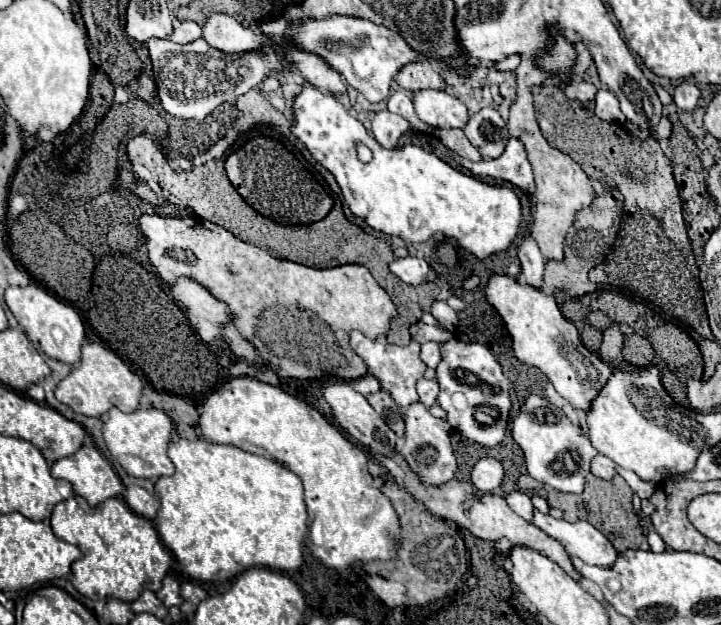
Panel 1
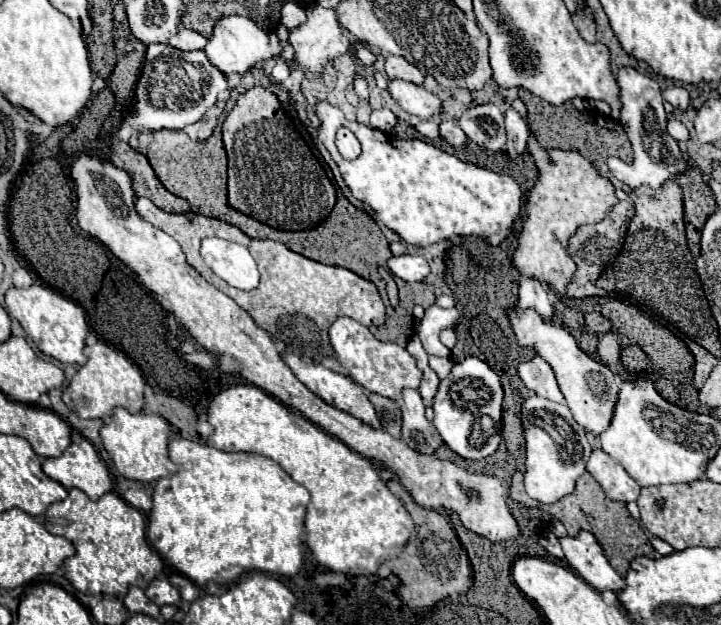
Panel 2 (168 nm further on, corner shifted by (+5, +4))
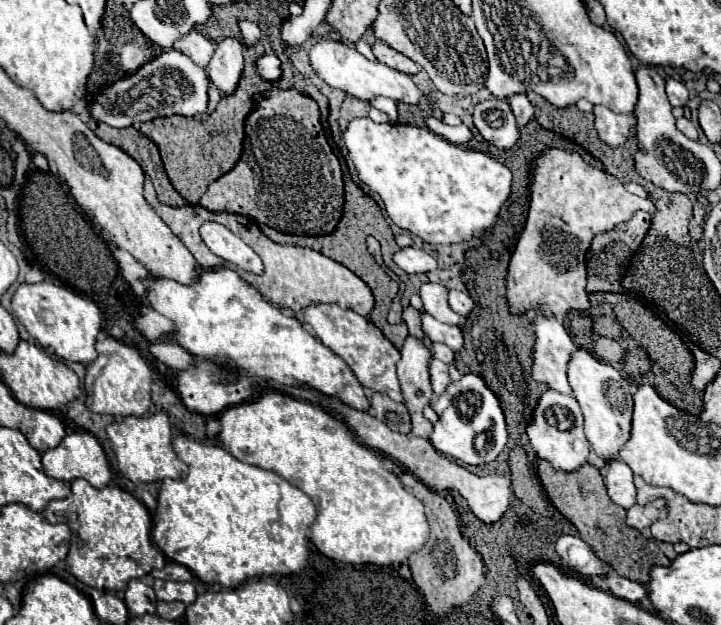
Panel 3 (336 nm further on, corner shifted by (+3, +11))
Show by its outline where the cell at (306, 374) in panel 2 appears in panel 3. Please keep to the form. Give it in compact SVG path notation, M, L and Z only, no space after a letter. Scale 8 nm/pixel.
M229 267L201 269L195 285L153 275L147 275L145 281L149 281L147 301L157 313L173 321L173 339L177 345L199 357L189 369L177 373L177 391L189 411L215 417L227 407L253 399L261 381L309 387L359 411L371 407L351 367L317 337L307 333L301 321L287 317L277 305L269 303L237 271Z

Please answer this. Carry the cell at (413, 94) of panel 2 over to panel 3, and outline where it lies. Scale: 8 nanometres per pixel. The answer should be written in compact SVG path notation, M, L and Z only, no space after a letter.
M333 39L317 41L309 49L309 61L311 61L313 71L331 89L339 89L339 91L343 91L355 99L371 101L373 97L379 97L379 95L401 101L401 103L417 103L421 99L421 91L417 89L417 85L411 81L409 75L395 71L395 69L387 67L385 63L369 61L367 57L363 57L361 53L357 53L351 45L345 45L343 41L333 41Z

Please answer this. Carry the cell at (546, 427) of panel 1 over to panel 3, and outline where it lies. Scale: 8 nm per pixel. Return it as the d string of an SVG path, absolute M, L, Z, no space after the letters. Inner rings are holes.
M551 389L545 391L535 409L533 421L527 427L527 435L529 435L529 441L531 441L533 449L537 451L537 455L541 459L549 461L555 469L575 471L587 461L589 441L583 435L583 415L581 415L579 403L571 395L561 395ZM575 423L577 423L577 441L575 441L575 433L571 433L571 427L575 427Z

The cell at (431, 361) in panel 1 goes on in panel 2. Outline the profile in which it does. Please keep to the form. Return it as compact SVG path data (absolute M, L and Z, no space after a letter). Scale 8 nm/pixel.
M433 304L431 308L425 310L425 318L421 320L421 324L417 328L417 336L429 356L443 356L443 358L451 356L451 350L441 344L439 332L443 328L455 329L459 318L460 314L457 312L457 308L443 310Z

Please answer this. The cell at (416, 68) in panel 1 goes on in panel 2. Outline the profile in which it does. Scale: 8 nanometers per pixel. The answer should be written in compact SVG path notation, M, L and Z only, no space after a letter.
M387 56L385 72L391 80L399 78L399 80L407 80L407 82L413 82L413 84L425 82L425 74L415 64L407 62L403 56Z

